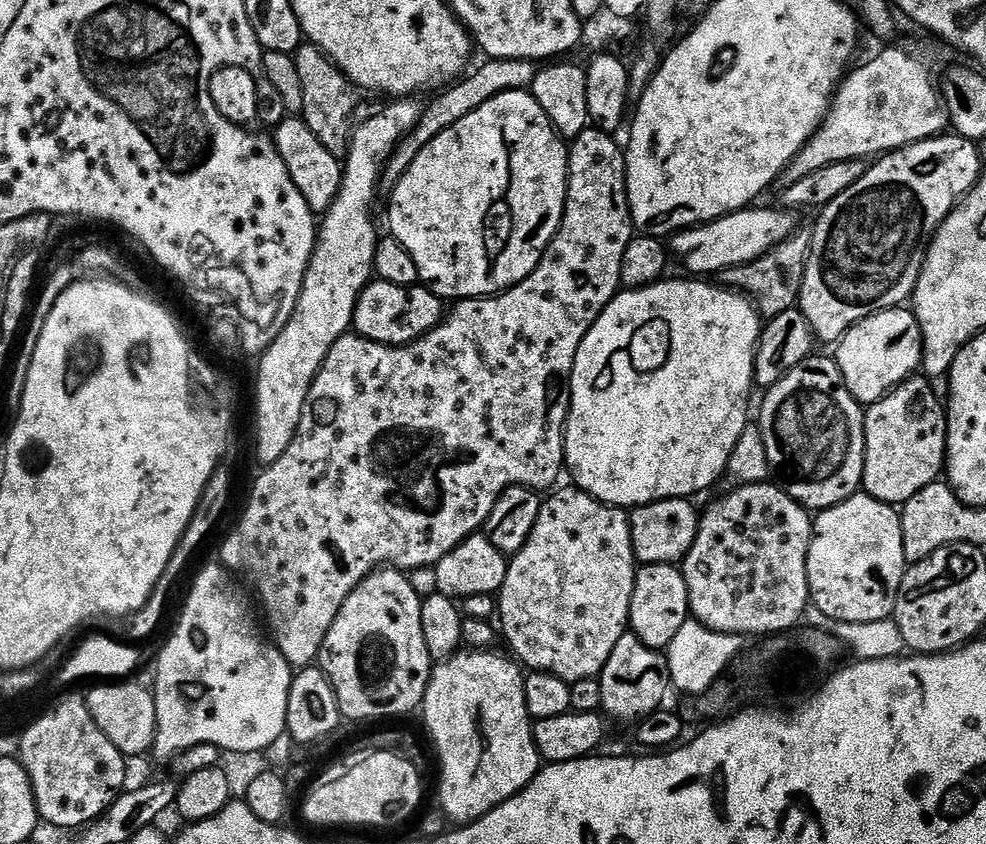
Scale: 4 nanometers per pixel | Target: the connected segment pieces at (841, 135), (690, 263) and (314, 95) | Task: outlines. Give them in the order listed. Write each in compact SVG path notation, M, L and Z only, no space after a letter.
M888 48L881 56L873 58L869 64L847 73L843 82L837 87L828 116L812 137L807 148L792 160L786 176L789 181L806 178L808 174L821 170L831 163L847 160L867 161L868 156L879 158L889 152L897 152L899 148L909 148L923 140L931 140L949 127L949 119L942 107L942 96L932 85L932 76L928 68L916 56L911 56L904 48Z
M745 210L742 212L732 212L728 216L723 216L720 220L712 220L708 224L697 224L694 228L686 228L682 232L675 233L671 237L672 252L689 268L689 273L700 278L708 278L720 272L723 268L733 268L749 264L758 259L759 256L766 255L775 244L781 244L788 239L793 232L797 231L797 218L791 211L779 210L780 212L752 212L756 210Z
M311 42L301 43L294 53L294 59L298 66L298 82L302 82L304 125L316 135L322 146L326 146L326 150L330 150L332 156L347 157L350 143L348 123L356 112L356 95L358 95L356 85L329 60L321 48Z

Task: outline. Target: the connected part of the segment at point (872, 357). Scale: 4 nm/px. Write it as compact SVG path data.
M907 307L888 308L885 312L876 312L865 320L859 320L838 342L834 352L836 365L842 370L846 386L852 391L854 399L861 406L877 404L880 399L892 392L905 380L915 377L924 359L924 336L920 332L920 323L916 321L915 311Z

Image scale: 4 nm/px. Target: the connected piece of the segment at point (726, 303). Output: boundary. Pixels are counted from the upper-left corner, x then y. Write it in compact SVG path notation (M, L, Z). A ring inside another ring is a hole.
M661 278L654 284L648 284L645 288L629 288L617 292L615 298L602 309L600 317L590 326L586 338L582 338L582 346L578 346L578 354L574 358L572 404L568 408L568 425L564 427L564 459L570 472L572 468L573 474L576 475L577 481L575 480L575 483L578 485L580 491L589 492L594 499L600 500L603 504L611 504L613 508L631 510L633 508L641 508L644 504L653 504L659 500L669 500L675 496L692 498L695 497L695 492L706 491L720 475L724 476L728 472L730 456L734 453L734 448L738 445L738 440L742 437L743 432L750 425L750 419L748 419L748 399L752 396L752 388L754 389L754 381L756 379L756 346L760 343L760 334L762 331L762 317L757 312L755 304L739 291L729 290L723 286L717 286L712 282L701 282L696 278L688 278L692 280L668 279Z

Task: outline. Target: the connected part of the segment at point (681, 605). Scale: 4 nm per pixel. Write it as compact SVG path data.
M645 564L636 569L636 585L628 611L631 635L657 650L666 650L674 634L690 619L688 591L683 571L675 564Z

